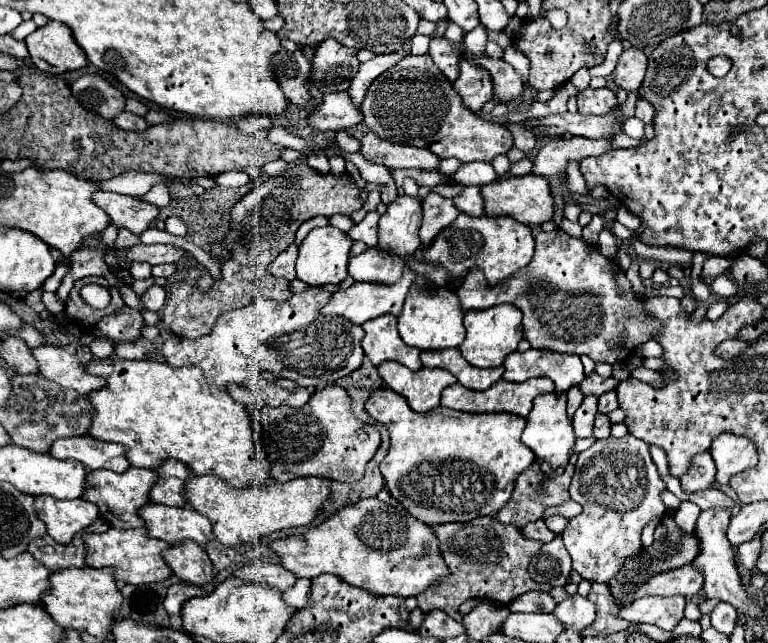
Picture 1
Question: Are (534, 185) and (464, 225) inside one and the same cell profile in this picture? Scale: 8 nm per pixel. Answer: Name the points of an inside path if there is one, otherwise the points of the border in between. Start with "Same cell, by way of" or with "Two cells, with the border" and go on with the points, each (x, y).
Two cells, with the border (484, 215), (489, 217), (511, 216), (512, 218), (518, 220), (518, 222), (521, 222), (522, 224), (527, 224), (529, 227), (531, 227)

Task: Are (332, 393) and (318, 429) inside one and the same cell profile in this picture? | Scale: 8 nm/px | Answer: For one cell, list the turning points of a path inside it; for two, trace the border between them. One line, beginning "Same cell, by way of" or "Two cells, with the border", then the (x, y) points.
Same cell, by way of (323, 406)

